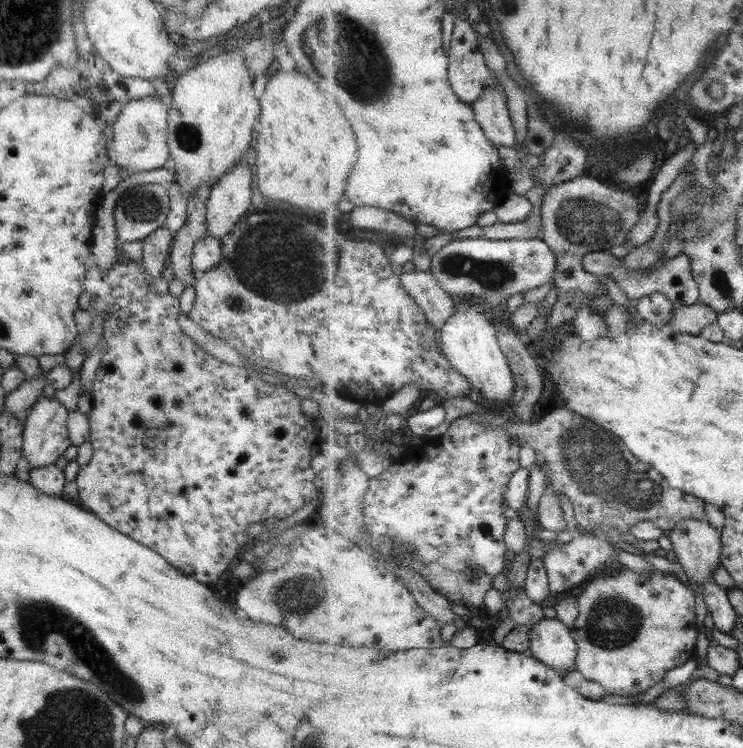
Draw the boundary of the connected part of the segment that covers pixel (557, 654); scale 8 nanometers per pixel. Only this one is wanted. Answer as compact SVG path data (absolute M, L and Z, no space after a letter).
M557 616L535 623L529 636L534 657L566 676L577 670L578 641Z

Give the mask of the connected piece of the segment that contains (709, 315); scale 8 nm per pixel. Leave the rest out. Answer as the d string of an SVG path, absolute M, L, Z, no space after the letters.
M703 303L695 306L677 305L677 313L671 323L686 334L702 335L705 328L718 323L720 317L716 310Z

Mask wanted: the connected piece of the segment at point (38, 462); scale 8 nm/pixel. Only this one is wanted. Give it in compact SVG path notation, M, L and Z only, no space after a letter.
M43 394L33 404L27 413L24 423L24 436L22 454L29 462L30 468L41 467L55 463L60 456L66 453L71 446L69 430L67 427L68 417L71 411L64 407L55 396L45 397Z

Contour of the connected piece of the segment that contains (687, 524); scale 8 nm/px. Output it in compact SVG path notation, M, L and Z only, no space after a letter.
M690 519L676 524L669 538L678 562L694 581L703 585L714 579L714 571L723 564L721 530L709 521Z

